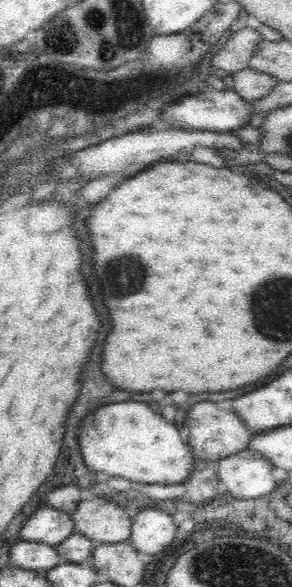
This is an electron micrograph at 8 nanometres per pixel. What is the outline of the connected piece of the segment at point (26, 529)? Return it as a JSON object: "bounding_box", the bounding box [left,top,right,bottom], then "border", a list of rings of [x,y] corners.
{"bounding_box":[19,507,74,547],"border":[[[52,507],[36,510],[26,524],[22,524],[19,539],[30,542],[41,542],[56,547],[70,533],[74,532],[74,523],[69,513],[56,510]]]}

